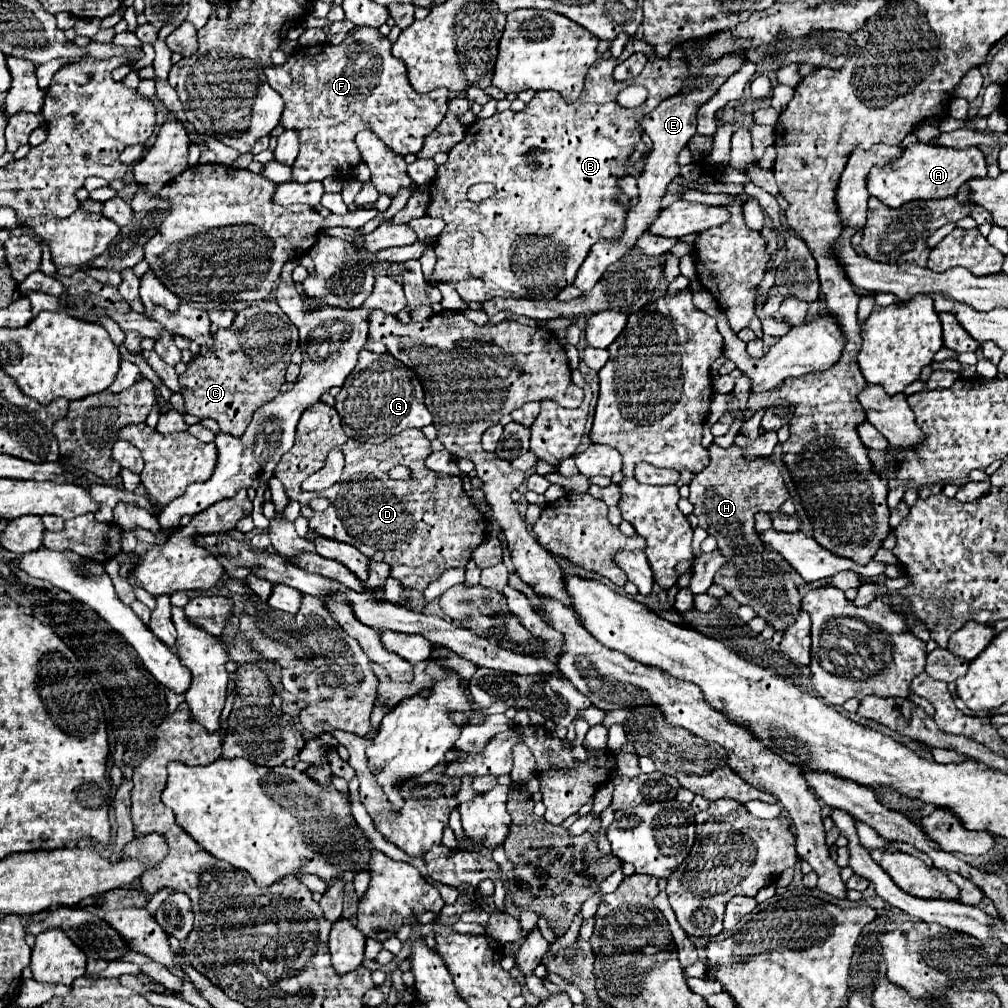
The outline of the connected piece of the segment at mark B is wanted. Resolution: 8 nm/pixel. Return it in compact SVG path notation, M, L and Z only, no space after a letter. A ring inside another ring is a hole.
M631 38L617 60L597 60L589 68L583 94L577 102L565 102L557 91L537 92L523 112L505 110L471 124L467 136L449 152L449 162L437 168L437 178L431 184L435 186L431 216L447 222L445 230L437 236L437 280L451 284L465 302L485 302L495 296L553 300L565 286L573 284L591 246L599 240L619 240L623 232L625 206L615 200L619 194L617 180L625 176L625 164L633 154L635 142L641 140L643 130L639 120L657 108L661 100L675 96L687 76L689 68L681 46L667 58L657 58L651 46ZM635 52L647 56L643 72L627 82L617 82L613 78L615 66ZM629 84L643 84L649 90L649 98L643 106L627 110L617 104L619 90ZM531 162L537 162L539 168L531 170ZM493 178L499 178L499 190L493 198L477 204L467 198L467 190L473 184L493 182Z

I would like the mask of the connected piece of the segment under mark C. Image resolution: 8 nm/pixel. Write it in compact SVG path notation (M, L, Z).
M265 302L241 310L231 328L219 328L217 344L211 348L201 348L201 354L187 366L187 372L181 374L181 384L187 388L183 392L187 414L197 418L213 418L225 434L241 436L253 418L253 412L273 400L285 384L285 370L291 364L291 354L299 348L299 334L295 324L281 312L277 302Z

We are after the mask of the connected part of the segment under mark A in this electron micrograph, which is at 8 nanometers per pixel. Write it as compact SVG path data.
M909 144L901 158L889 166L873 168L867 176L867 190L889 208L899 208L911 200L937 200L955 196L959 186L971 178L987 176L985 156L979 148L945 148L935 144Z

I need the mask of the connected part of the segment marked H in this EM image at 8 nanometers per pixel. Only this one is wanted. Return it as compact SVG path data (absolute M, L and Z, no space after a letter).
M733 446L729 450L717 450L713 456L713 468L705 468L703 472L695 474L691 484L691 496L689 502L695 506L695 516L699 518L699 526L705 528L719 544L719 552L727 558L725 566L717 572L715 584L723 586L739 604L751 606L755 610L755 616L765 618L765 622L775 630L775 632L785 632L789 624L793 624L799 606L801 606L801 596L793 580L793 568L789 562L785 562L783 556L771 554L767 550L757 532L755 532L755 514L757 512L769 512L769 504L783 504L789 498L789 490L785 488L785 482L777 470L777 466L769 458L757 458L757 460L743 460L741 458L741 448Z

